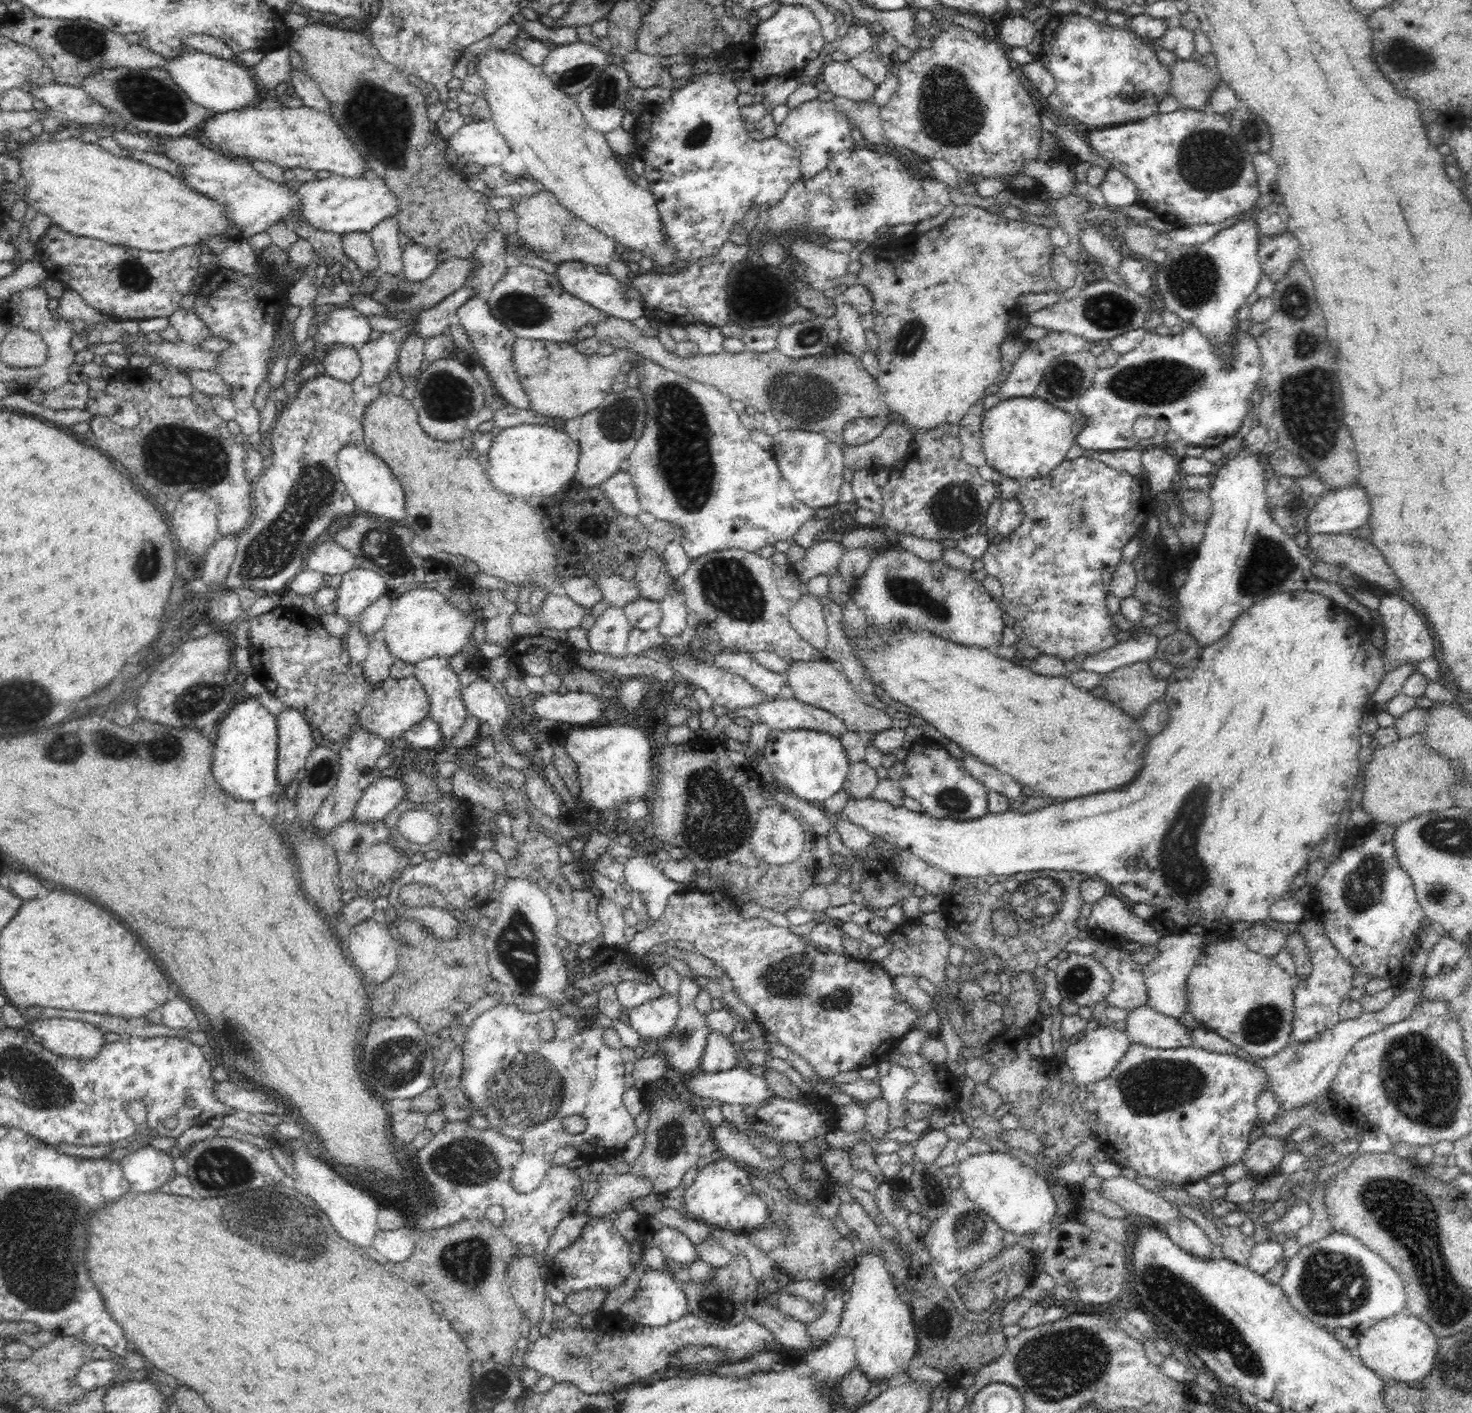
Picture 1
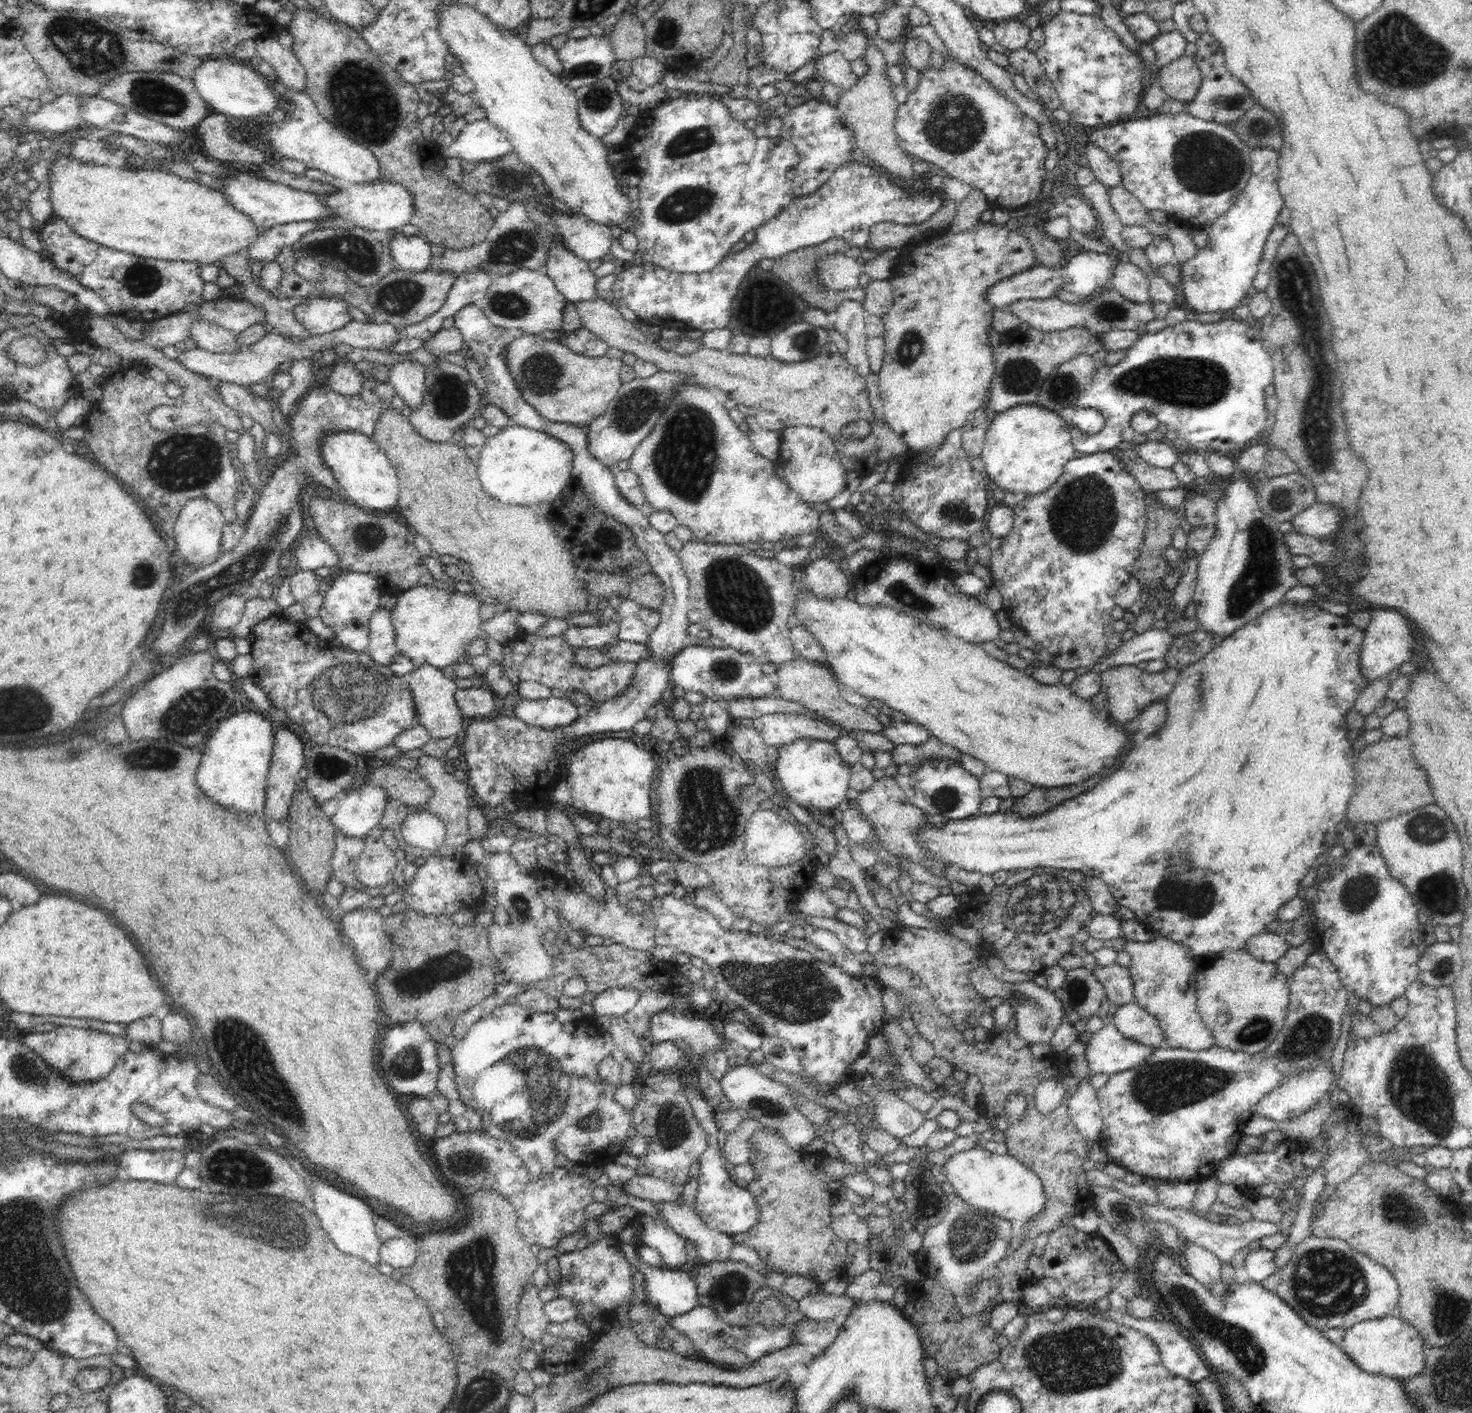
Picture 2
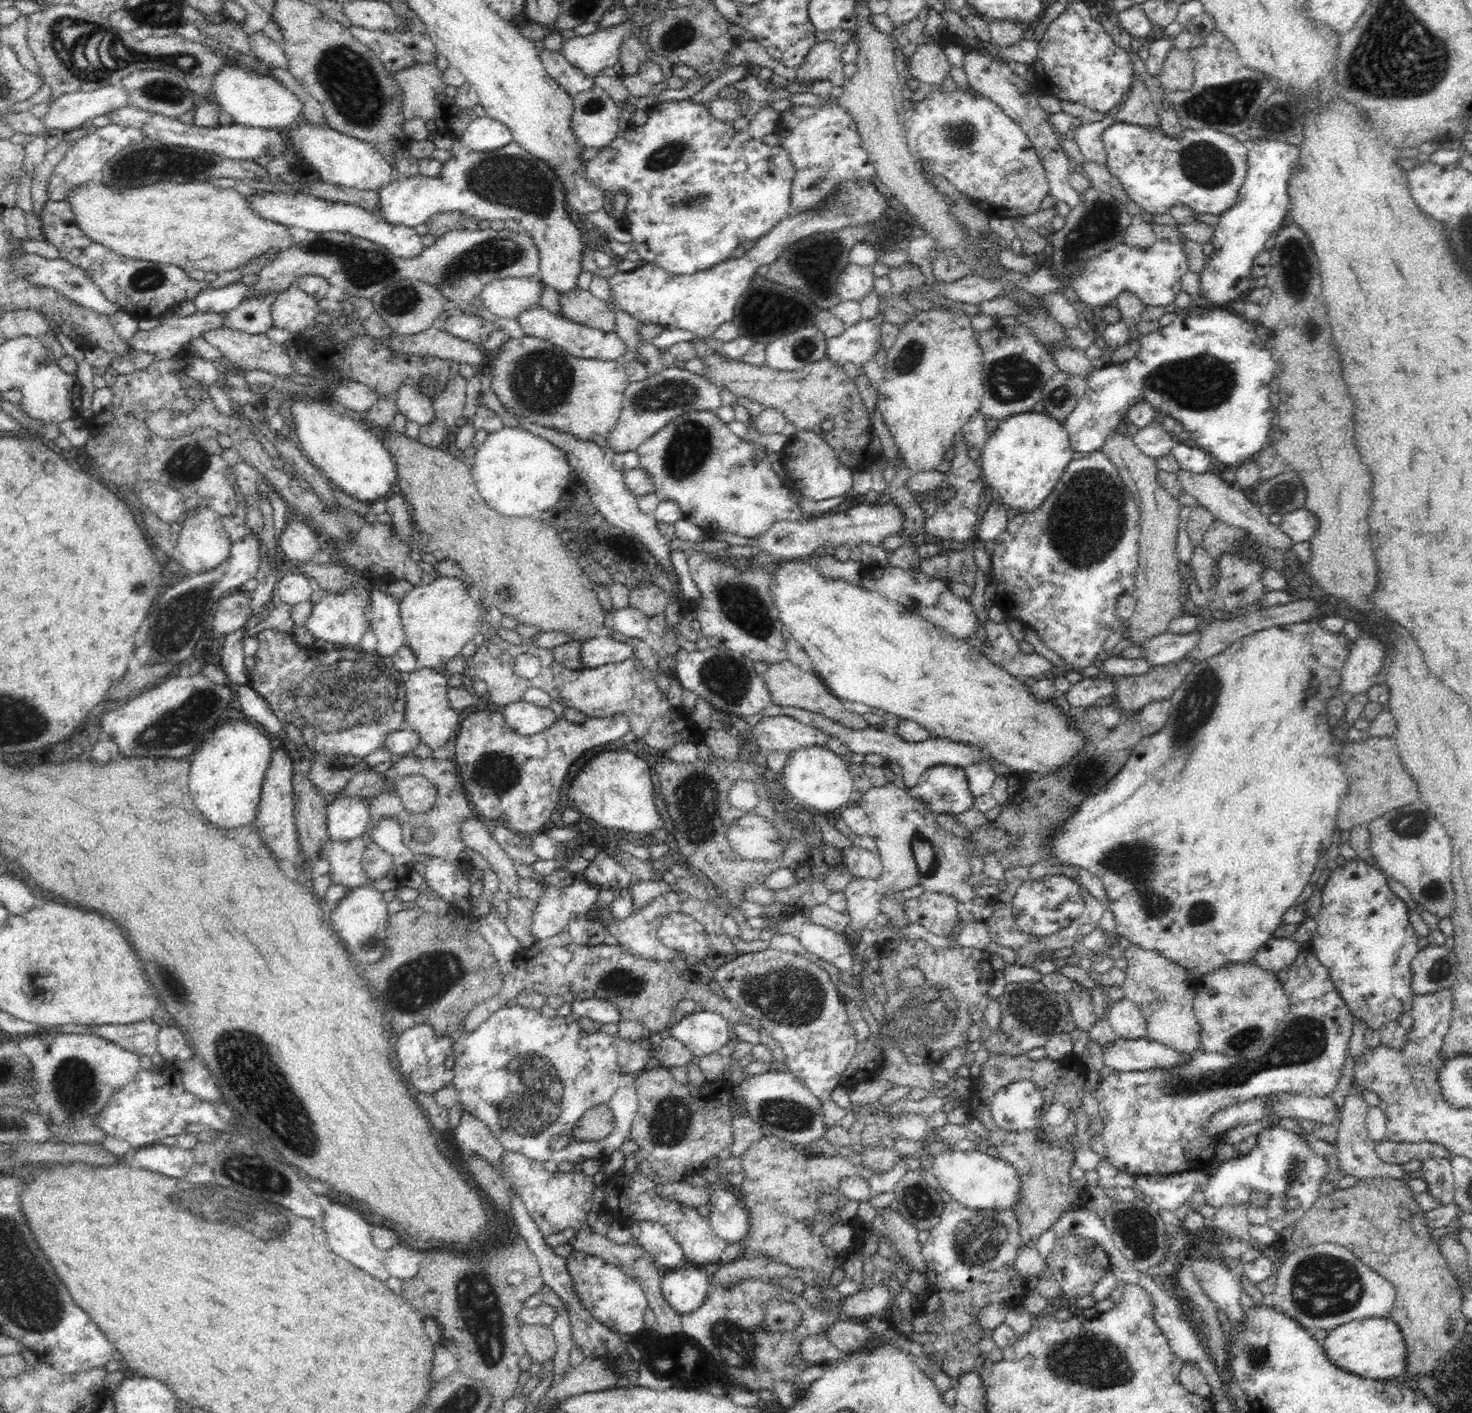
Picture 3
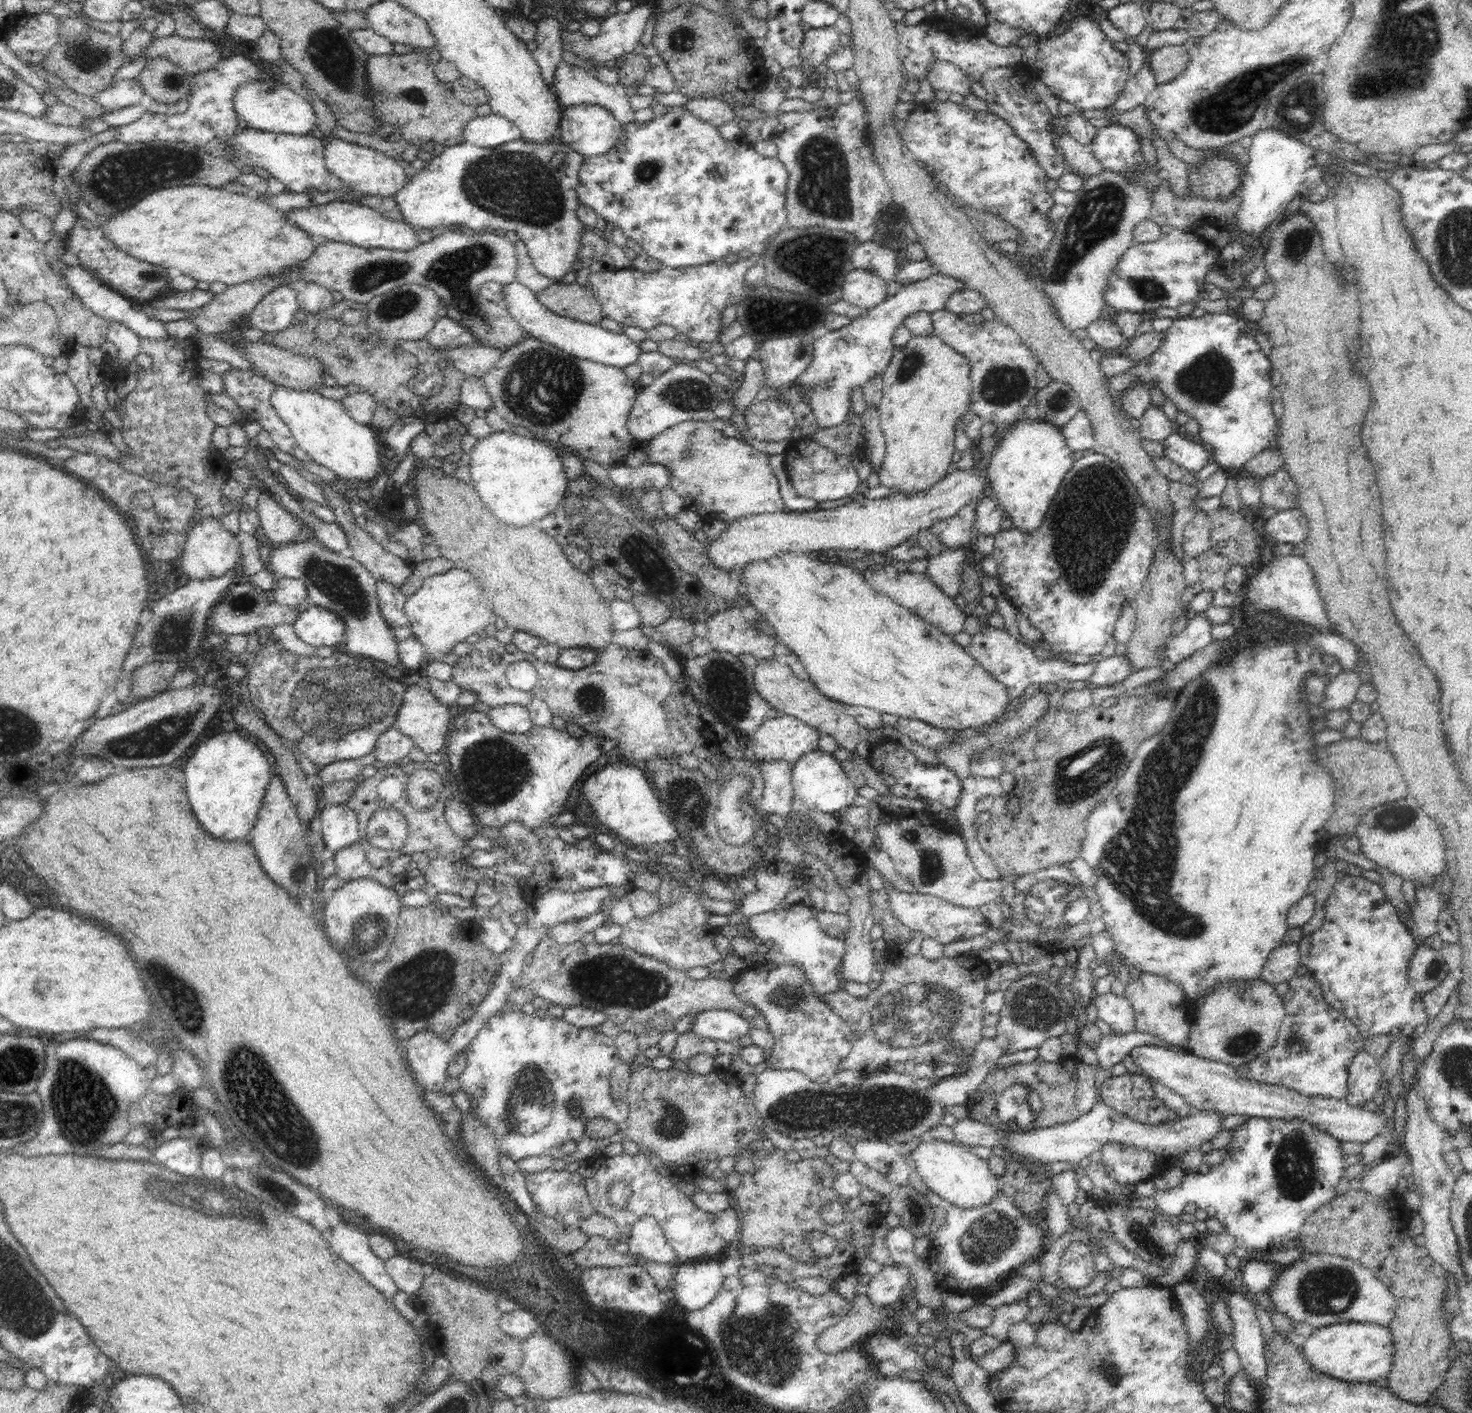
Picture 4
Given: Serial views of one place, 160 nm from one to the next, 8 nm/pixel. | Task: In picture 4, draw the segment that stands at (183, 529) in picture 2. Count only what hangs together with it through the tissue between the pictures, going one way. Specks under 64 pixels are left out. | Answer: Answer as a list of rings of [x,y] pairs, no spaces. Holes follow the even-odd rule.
[[[202,518],[188,531],[183,553],[175,566],[183,570],[192,580],[210,580],[220,578],[235,568],[241,559],[241,550],[237,535],[230,532],[221,520]]]

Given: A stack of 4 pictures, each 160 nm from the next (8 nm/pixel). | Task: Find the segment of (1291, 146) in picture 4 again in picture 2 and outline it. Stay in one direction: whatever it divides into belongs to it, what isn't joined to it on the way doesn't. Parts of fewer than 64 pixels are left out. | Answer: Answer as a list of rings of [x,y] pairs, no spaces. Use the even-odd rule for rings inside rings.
[[[1273,148],[1251,149],[1251,177],[1236,202],[1212,225],[1208,226],[1207,245],[1196,256],[1178,265],[1182,274],[1182,292],[1189,308],[1200,312],[1230,314],[1232,308],[1253,292],[1252,280],[1258,272],[1258,264],[1271,228],[1285,205],[1279,191],[1280,151]]]

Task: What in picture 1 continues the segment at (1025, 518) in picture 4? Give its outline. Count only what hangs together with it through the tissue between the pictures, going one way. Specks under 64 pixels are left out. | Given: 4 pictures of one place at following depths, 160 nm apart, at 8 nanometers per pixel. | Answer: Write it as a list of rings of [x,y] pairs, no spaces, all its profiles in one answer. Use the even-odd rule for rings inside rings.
[[[1035,397],[1002,399],[983,415],[982,450],[986,464],[1022,483],[1050,475],[1058,464],[1067,460],[1066,454],[1075,444],[1077,435],[1072,432],[1073,417]]]

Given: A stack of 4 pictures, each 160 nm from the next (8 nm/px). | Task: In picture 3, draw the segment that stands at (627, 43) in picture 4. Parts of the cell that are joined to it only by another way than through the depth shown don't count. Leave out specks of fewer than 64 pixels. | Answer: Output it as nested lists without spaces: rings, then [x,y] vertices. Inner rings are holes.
[[[629,19],[615,26],[598,28],[586,36],[574,35],[564,41],[561,53],[582,74],[595,80],[600,70],[617,68],[620,46],[628,36],[634,34],[632,30],[634,26]]]

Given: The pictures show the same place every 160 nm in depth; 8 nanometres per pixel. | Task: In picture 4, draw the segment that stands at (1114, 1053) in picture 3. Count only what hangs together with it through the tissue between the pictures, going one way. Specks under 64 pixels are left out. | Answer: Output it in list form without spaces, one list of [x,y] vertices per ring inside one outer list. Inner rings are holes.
[[[1144,1044],[1135,1046],[1131,1056],[1145,1074],[1184,1098],[1193,1111],[1220,1112],[1226,1115],[1242,1115],[1258,1118],[1288,1120],[1298,1118],[1308,1121],[1314,1127],[1328,1132],[1341,1142],[1364,1144],[1384,1132],[1388,1117],[1384,1111],[1370,1111],[1365,1107],[1354,1107],[1343,1099],[1306,1097],[1289,1088],[1275,1084],[1261,1083],[1238,1075],[1236,1067],[1206,1060],[1191,1052],[1174,1051],[1168,1047]]]

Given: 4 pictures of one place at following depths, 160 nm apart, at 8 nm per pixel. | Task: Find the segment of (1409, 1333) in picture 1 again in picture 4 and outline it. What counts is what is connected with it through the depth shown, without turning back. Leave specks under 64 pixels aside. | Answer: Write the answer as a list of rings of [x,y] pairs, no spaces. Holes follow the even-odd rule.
[[[1337,1323],[1318,1328],[1304,1342],[1304,1361],[1338,1380],[1358,1382],[1382,1382],[1390,1374],[1394,1364],[1392,1332],[1389,1327],[1367,1323]]]

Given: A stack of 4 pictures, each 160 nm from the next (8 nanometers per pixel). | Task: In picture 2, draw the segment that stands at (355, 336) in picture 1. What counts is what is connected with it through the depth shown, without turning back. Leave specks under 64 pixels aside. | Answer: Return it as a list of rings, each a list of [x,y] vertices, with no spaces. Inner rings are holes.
[[[316,295],[306,299],[306,304],[296,305],[294,320],[298,320],[310,335],[322,336],[351,323],[349,308],[349,304],[339,297]]]

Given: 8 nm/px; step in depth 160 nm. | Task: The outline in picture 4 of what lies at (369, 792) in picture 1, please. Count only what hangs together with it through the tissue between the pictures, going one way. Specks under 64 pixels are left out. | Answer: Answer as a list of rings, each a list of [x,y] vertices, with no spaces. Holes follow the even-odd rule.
[[[326,805],[320,812],[322,837],[328,850],[336,853],[359,841],[358,816],[344,805]]]

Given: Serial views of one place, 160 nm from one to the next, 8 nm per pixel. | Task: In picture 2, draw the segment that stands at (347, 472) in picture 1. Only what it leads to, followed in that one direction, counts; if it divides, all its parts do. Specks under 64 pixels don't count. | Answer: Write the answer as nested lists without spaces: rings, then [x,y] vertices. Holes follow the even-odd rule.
[[[328,431],[319,440],[322,460],[329,466],[342,487],[342,496],[348,504],[370,512],[398,506],[400,484],[397,470],[378,443],[360,432]]]

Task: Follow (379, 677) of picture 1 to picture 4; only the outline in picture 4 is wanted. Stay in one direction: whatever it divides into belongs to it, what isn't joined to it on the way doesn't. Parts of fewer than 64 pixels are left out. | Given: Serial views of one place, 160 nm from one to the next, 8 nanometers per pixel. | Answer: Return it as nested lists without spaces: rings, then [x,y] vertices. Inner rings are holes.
[[[384,580],[377,581],[376,594],[380,601],[382,617],[394,630],[396,641],[399,643],[412,633],[410,620],[404,612],[407,596],[401,592],[401,589]]]

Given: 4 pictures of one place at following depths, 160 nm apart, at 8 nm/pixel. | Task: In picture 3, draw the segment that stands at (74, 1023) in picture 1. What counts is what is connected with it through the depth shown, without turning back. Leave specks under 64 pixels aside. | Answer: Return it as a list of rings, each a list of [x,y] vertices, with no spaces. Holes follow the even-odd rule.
[[[58,1034],[54,1038],[26,1038],[20,1042],[22,1051],[28,1055],[34,1066],[33,1089],[31,1098],[42,1113],[49,1116],[49,1129],[53,1134],[54,1143],[71,1145],[92,1144],[101,1142],[107,1134],[94,1123],[94,1118],[106,1106],[106,1102],[115,1094],[118,1088],[132,1082],[140,1070],[139,1056],[120,1048],[117,1044],[104,1040],[93,1034]]]

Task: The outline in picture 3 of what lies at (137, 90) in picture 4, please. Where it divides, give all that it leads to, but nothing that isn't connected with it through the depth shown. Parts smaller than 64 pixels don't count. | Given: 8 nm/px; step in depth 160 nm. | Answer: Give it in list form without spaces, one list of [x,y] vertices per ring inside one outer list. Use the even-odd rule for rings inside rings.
[[[120,85],[97,88],[92,92],[72,92],[59,96],[50,105],[42,121],[48,129],[59,133],[86,126],[96,116],[102,116],[130,105],[126,89]]]

